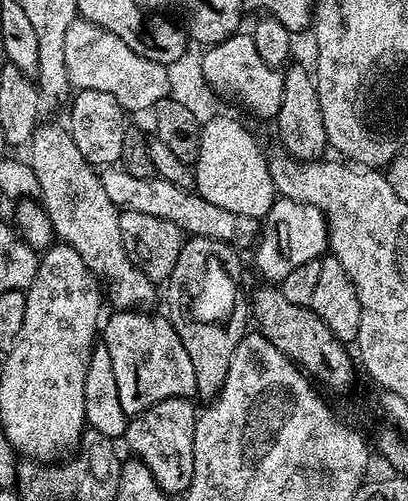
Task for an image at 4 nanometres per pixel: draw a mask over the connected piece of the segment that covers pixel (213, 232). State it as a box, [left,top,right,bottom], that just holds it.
[100,166,260,248]

